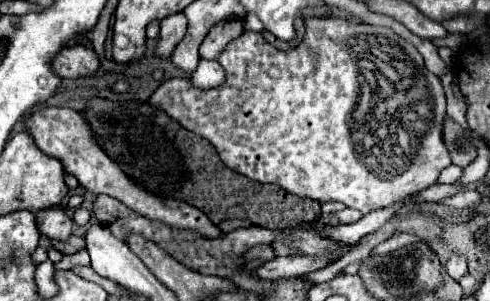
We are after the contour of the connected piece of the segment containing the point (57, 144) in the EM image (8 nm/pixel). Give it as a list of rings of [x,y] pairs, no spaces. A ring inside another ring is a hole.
[[[43,108],[39,112],[35,112],[29,122],[27,122],[27,130],[35,136],[35,144],[41,152],[45,152],[51,158],[57,158],[63,166],[65,172],[75,176],[79,180],[79,184],[93,194],[107,194],[119,202],[123,202],[127,208],[135,210],[137,214],[149,218],[149,220],[157,220],[163,222],[171,228],[179,228],[179,230],[193,230],[203,234],[205,238],[217,238],[223,236],[223,232],[197,208],[181,202],[179,200],[169,200],[163,202],[151,194],[147,194],[145,190],[137,188],[137,184],[133,184],[123,172],[121,168],[117,168],[117,164],[113,164],[113,160],[109,160],[109,156],[101,150],[101,146],[97,144],[97,140],[91,134],[91,128],[87,124],[87,120],[83,118],[81,112],[71,110],[71,108]]]

